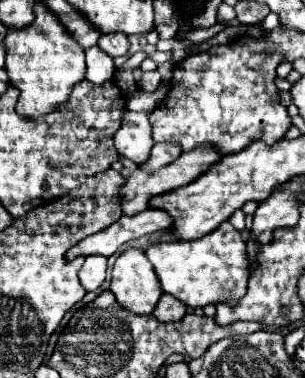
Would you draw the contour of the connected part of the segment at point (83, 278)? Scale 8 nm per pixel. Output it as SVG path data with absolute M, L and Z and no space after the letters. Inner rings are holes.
M101 255L87 257L81 271L79 271L79 281L85 291L95 291L103 281L105 281L105 271L107 271L107 259Z

